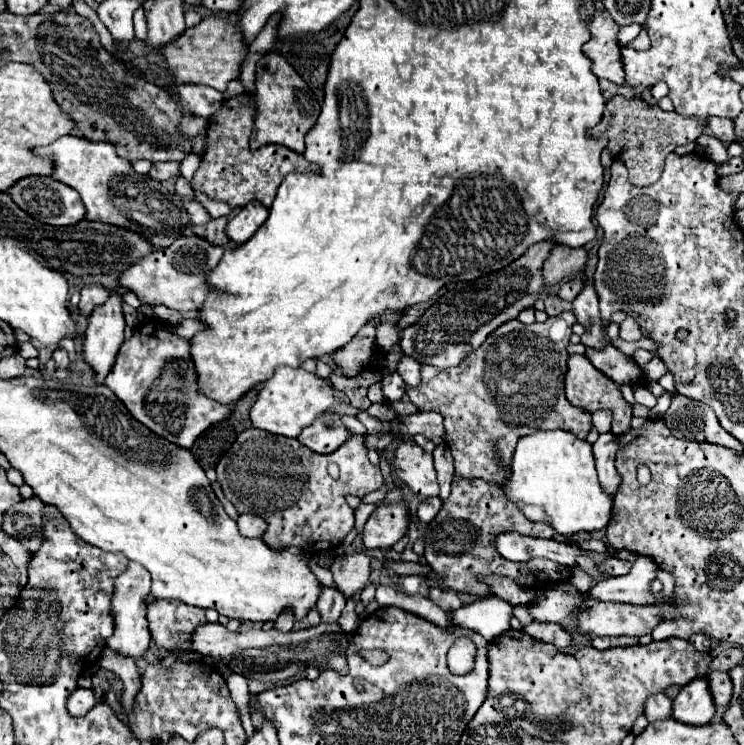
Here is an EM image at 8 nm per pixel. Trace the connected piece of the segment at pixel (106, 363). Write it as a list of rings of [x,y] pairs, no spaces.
[[[114,290],[104,304],[92,310],[84,332],[84,360],[94,368],[98,382],[104,382],[104,374],[112,368],[120,342],[124,342],[122,304],[122,294]]]

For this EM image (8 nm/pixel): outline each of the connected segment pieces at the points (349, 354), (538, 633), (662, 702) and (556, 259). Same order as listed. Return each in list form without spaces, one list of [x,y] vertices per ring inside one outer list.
[[[368,322],[368,326],[364,326],[364,330],[360,330],[360,334],[352,338],[352,342],[348,342],[348,346],[344,346],[334,354],[336,364],[344,368],[346,376],[356,376],[360,370],[370,366],[370,356],[374,354],[376,342],[374,334],[376,334],[374,322]]]
[[[533,621],[524,627],[523,631],[532,636],[532,638],[536,638],[536,640],[554,644],[558,650],[572,646],[572,634],[564,626],[560,626],[560,624]]]
[[[654,694],[652,698],[648,698],[644,706],[644,714],[648,722],[656,722],[672,716],[672,698],[668,698],[666,694]]]
[[[554,246],[548,260],[544,262],[544,278],[546,284],[552,286],[560,280],[576,276],[588,262],[588,250],[586,248],[570,248],[570,246]]]

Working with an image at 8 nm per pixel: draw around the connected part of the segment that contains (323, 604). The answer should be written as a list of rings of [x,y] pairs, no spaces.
[[[322,586],[320,598],[316,602],[316,608],[322,614],[322,622],[336,622],[344,610],[345,603],[346,599],[341,591],[330,586]]]

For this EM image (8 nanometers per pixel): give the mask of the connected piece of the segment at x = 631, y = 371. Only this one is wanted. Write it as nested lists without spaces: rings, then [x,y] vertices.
[[[606,344],[604,348],[588,348],[586,356],[600,372],[604,372],[608,378],[612,378],[618,384],[628,382],[632,384],[632,388],[638,388],[640,384],[644,384],[638,364],[612,344]]]

